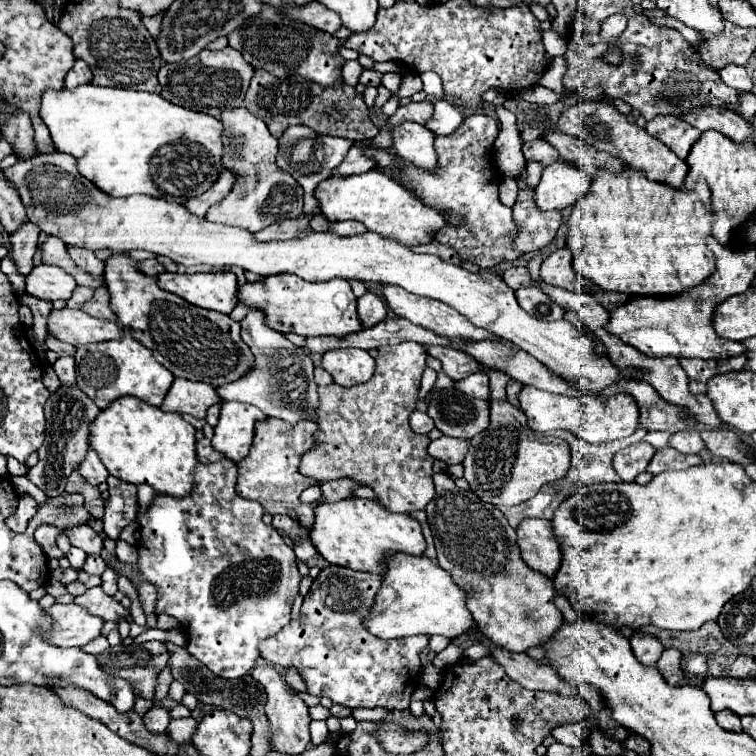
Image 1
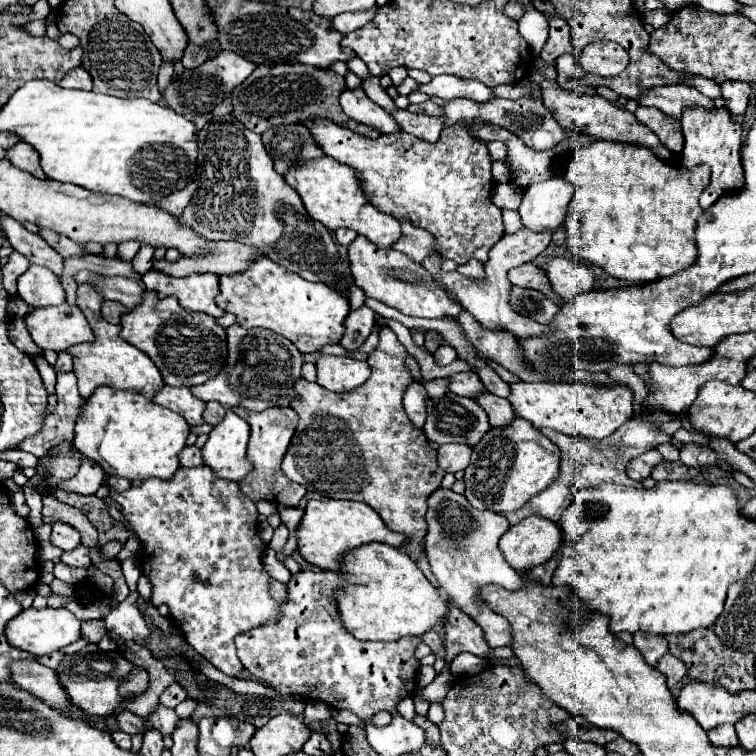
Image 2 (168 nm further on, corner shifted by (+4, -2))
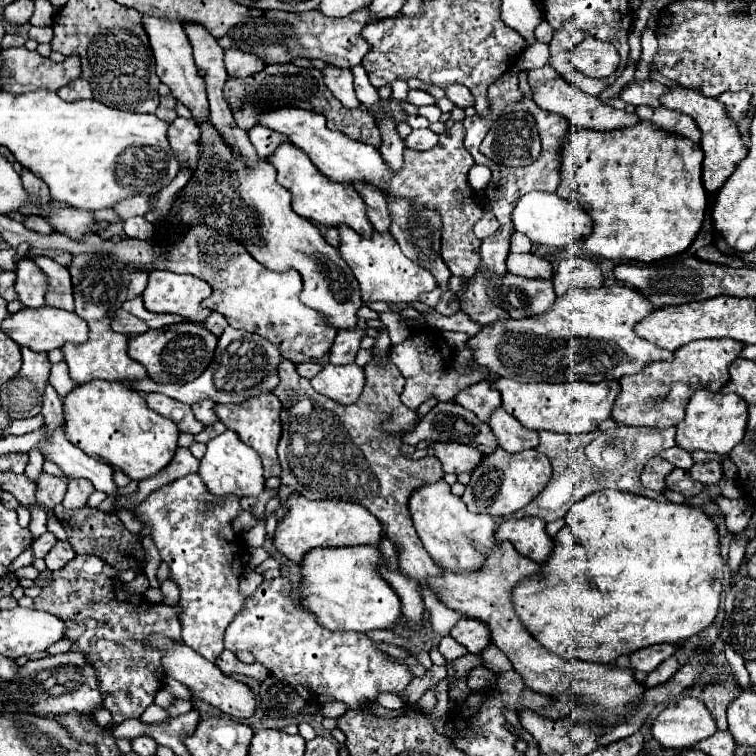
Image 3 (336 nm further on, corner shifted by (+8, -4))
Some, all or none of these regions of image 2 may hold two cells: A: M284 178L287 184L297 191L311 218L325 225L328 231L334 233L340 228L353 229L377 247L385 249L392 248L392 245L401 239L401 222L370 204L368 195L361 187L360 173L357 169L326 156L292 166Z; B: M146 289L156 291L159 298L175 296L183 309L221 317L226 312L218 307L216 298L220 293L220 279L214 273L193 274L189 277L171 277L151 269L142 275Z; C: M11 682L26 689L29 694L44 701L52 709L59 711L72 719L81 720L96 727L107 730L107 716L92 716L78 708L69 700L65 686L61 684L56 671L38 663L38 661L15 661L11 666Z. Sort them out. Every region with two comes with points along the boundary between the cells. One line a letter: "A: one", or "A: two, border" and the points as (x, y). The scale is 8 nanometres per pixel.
A: one
B: one
C: one

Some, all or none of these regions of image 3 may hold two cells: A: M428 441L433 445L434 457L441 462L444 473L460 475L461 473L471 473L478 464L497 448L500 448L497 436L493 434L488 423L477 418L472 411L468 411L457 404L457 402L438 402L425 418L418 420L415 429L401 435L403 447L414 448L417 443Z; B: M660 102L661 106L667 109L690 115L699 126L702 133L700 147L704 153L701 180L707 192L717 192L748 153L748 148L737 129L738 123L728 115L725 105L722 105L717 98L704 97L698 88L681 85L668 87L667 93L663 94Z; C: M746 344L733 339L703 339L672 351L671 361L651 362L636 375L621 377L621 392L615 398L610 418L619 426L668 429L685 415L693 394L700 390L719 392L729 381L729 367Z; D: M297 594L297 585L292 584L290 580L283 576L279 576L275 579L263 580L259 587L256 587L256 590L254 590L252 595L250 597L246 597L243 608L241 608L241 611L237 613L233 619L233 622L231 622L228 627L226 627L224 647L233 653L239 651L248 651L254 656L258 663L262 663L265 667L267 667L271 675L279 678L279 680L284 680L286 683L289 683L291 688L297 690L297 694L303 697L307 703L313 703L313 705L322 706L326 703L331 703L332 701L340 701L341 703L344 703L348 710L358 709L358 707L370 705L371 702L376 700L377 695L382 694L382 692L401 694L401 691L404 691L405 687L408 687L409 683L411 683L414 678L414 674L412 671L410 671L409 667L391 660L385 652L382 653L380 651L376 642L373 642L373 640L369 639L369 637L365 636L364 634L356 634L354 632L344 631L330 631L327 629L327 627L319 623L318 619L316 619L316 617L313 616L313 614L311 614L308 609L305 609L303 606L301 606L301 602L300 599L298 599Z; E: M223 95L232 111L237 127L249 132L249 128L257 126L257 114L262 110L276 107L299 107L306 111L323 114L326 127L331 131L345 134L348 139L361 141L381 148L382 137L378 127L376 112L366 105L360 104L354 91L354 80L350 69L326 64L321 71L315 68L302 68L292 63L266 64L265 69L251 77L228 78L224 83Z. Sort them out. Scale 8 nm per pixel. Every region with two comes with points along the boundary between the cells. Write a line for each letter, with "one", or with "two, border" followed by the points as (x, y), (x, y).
A: two, border (431, 443), (433, 441), (452, 440), (472, 444), (484, 455)
B: one
C: one
D: one
E: two, border (322, 71), (324, 84), (344, 106), (350, 108), (359, 104)

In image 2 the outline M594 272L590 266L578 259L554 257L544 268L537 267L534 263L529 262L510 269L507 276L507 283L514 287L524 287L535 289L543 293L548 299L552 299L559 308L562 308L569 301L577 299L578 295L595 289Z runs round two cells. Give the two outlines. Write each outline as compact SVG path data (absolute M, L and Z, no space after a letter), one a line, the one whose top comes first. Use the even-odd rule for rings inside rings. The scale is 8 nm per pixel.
M554 257L547 261L544 271L553 292L567 302L577 299L581 293L595 289L593 270L578 259Z
M529 262L510 269L507 276L507 283L514 287L524 287L535 289L539 293L543 293L548 299L552 299L559 308L568 303L563 298L558 298L553 292L549 278L545 274L544 268L537 267L534 263Z

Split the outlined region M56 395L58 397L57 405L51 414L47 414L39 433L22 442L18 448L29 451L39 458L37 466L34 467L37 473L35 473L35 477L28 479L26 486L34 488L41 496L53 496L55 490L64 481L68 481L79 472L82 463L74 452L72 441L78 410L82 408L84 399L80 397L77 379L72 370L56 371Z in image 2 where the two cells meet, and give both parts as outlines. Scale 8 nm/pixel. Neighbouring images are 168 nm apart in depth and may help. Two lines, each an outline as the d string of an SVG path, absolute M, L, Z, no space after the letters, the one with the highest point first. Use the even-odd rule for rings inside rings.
M72 370L56 371L56 395L57 405L51 414L47 414L39 433L22 442L18 449L29 451L40 458L49 456L53 447L63 440L73 441L74 425L84 399L80 397L77 379Z
M65 441L53 447L49 456L40 457L35 477L28 479L26 486L34 488L41 496L53 496L64 481L79 472L82 460L76 456L72 442Z

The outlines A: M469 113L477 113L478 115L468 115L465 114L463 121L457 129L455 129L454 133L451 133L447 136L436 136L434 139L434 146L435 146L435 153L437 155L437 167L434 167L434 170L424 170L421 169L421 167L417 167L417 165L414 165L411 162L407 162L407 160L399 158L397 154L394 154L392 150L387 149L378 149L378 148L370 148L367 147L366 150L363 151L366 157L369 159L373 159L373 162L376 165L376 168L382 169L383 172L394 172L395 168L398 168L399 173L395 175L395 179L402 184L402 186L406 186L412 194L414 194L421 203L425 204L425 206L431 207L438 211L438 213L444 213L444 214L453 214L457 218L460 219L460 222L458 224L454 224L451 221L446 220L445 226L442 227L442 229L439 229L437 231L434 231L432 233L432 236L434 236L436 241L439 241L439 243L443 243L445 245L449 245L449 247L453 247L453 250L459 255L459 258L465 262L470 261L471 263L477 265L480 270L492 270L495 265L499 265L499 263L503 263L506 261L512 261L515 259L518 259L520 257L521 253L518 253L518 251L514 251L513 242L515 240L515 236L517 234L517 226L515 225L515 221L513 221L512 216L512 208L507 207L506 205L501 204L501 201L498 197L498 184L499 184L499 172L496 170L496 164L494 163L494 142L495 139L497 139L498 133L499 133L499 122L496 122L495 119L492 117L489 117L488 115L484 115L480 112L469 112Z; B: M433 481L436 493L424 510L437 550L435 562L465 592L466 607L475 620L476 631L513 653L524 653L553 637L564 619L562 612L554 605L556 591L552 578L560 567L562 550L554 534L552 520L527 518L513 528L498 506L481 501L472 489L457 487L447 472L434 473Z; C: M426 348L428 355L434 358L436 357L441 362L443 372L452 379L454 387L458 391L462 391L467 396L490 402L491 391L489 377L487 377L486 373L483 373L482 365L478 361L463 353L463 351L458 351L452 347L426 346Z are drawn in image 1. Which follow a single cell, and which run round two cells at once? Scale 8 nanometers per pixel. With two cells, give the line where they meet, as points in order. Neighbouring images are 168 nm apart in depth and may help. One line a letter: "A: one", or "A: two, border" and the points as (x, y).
A: one
B: two, border (516, 528), (515, 541), (520, 558), (529, 567), (551, 578)
C: two, border (481, 370), (467, 376), (454, 382)

